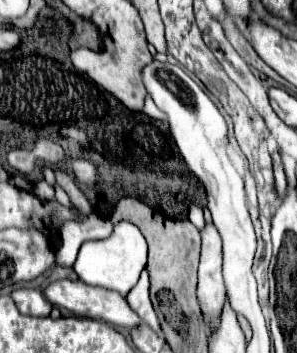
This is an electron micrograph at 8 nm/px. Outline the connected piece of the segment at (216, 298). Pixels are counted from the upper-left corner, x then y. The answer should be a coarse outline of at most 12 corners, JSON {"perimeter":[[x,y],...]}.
{"perimeter":[[211,222],[201,230],[197,298],[207,322],[225,302],[221,238]]}

